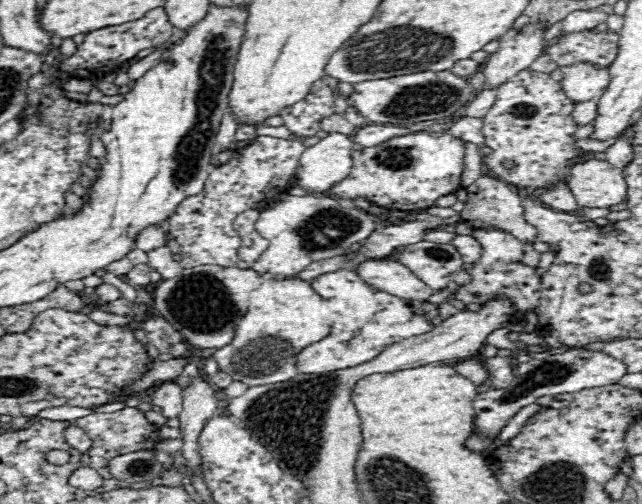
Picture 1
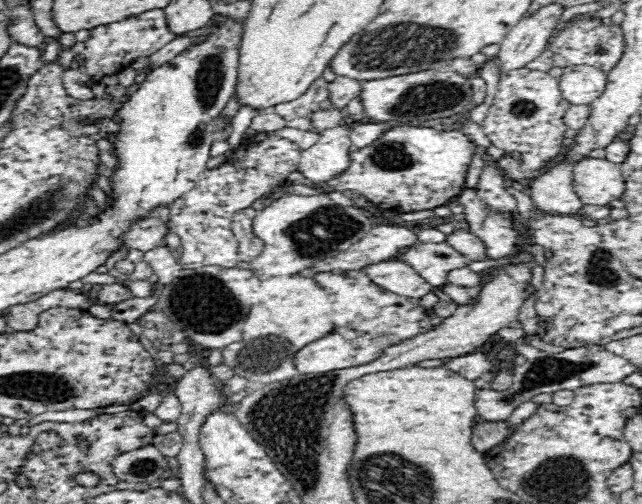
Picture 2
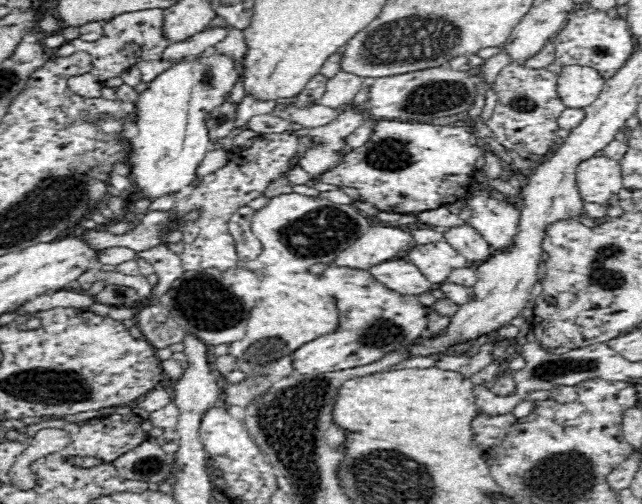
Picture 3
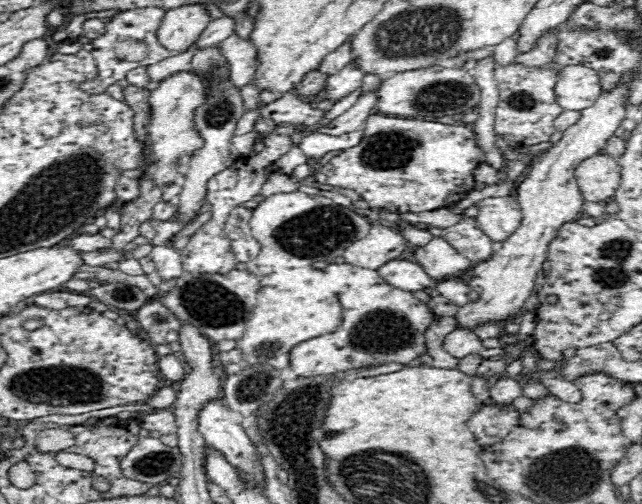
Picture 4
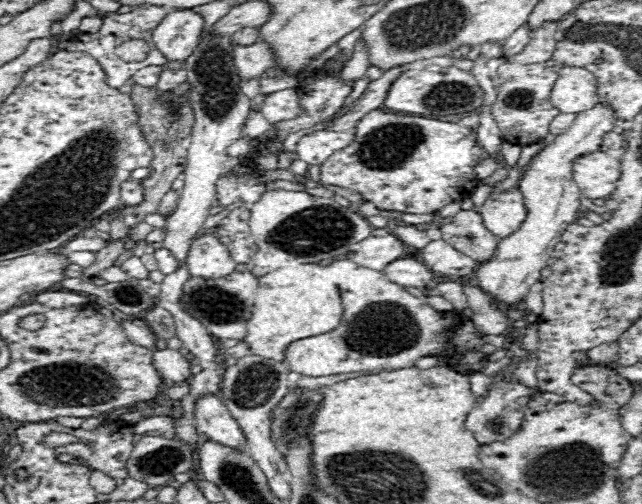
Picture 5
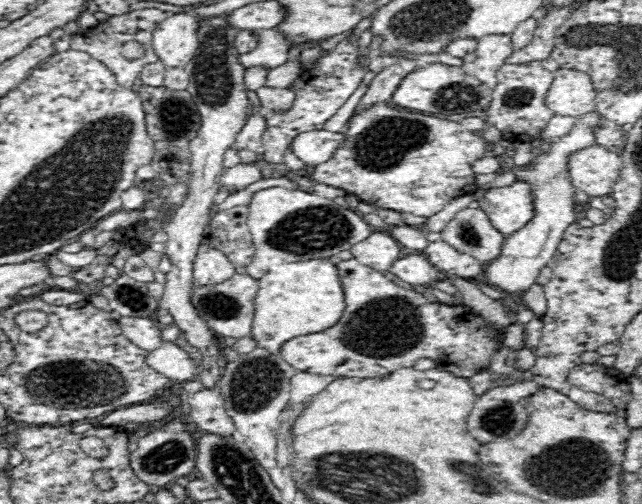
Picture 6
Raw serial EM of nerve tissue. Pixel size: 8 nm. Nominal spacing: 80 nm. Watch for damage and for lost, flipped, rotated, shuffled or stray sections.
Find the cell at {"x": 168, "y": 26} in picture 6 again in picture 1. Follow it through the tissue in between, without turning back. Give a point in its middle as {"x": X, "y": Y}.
{"x": 187, "y": 2}

